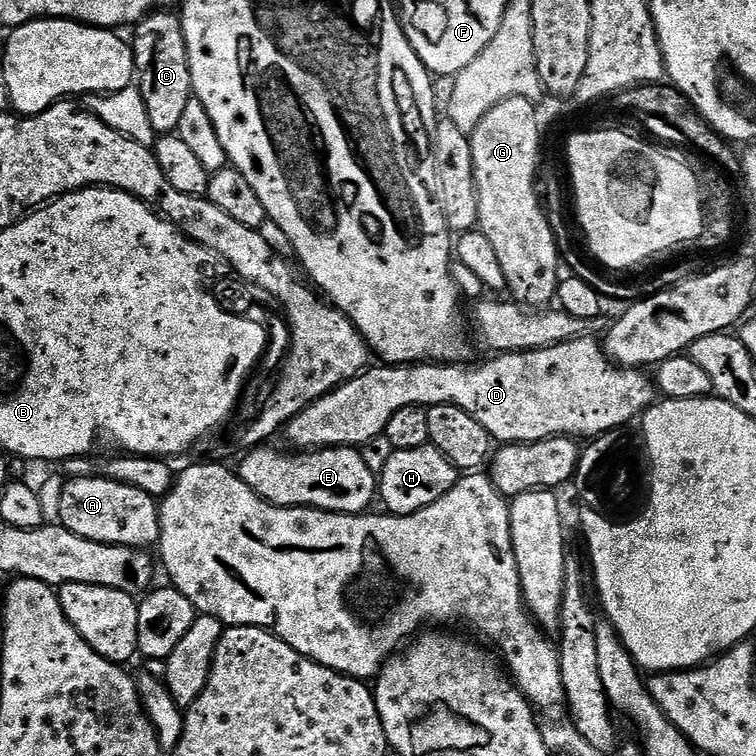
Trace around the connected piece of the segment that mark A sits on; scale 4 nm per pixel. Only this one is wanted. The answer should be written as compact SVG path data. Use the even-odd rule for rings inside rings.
M73 476L65 483L60 524L78 534L78 538L86 538L90 542L145 550L160 543L160 505L157 497L105 476Z

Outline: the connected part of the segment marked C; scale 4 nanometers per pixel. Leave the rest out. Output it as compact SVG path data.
M172 10L149 12L139 24L135 25L136 37L131 37L132 57L136 63L135 83L146 102L150 113L150 126L158 134L172 134L179 129L186 102L194 97L190 62L186 50L186 38L182 34L180 17Z

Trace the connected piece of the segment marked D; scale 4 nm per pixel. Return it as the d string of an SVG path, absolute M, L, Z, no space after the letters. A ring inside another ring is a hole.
M592 334L576 336L573 340L567 340L561 344L555 344L549 348L535 348L533 352L506 352L496 354L491 357L485 364L480 364L477 368L468 368L467 363L462 364L441 364L439 362L421 362L418 364L398 364L395 366L375 366L369 367L360 373L359 376L348 380L340 387L334 389L333 392L327 392L322 398L318 398L306 410L299 412L289 424L286 426L288 432L288 440L293 444L291 447L296 450L315 450L318 448L356 448L357 446L368 446L373 443L372 439L383 437L384 427L390 422L390 418L394 418L394 414L398 414L398 410L402 410L406 406L420 406L421 408L430 409L439 404L449 404L450 406L458 406L458 410L466 410L466 414L470 414L470 418L474 418L474 422L478 422L492 437L493 441L505 444L533 444L539 440L549 440L552 436L570 436L573 438L581 438L580 436L588 436L587 438L595 438L601 436L604 432L612 432L615 428L623 428L631 425L631 420L641 412L647 413L653 407L654 401L658 396L658 389L651 375L647 376L647 371L639 368L622 368L618 364L612 363L607 354L605 354L599 339L595 340Z

